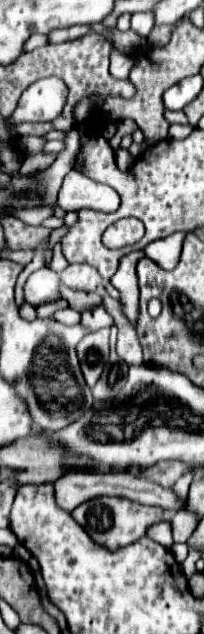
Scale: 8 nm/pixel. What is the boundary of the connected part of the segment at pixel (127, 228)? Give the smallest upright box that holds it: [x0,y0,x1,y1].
[102,217,144,248]

